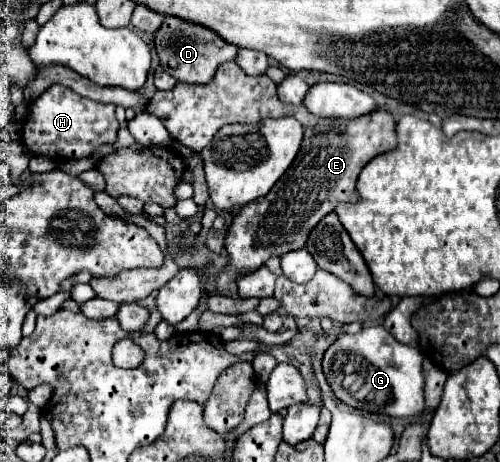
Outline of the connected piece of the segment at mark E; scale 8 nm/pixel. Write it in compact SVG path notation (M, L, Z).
M382 107L366 117L318 119L314 127L308 127L292 167L276 181L268 195L250 201L234 217L226 235L230 265L216 277L220 293L228 293L230 281L236 281L240 273L256 271L272 255L280 257L288 251L302 249L314 225L336 209L338 203L356 203L356 179L362 167L376 155L394 149L396 143L396 119Z

